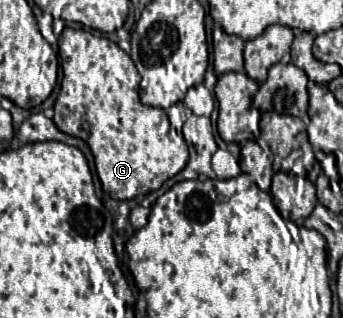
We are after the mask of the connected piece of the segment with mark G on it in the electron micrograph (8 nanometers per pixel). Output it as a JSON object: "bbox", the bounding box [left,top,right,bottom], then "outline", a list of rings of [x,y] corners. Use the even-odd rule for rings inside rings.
{"bbox":[53,28,189,200],"outline":[[[65,28],[59,38],[59,58],[63,66],[61,92],[55,102],[53,122],[65,134],[83,138],[97,164],[97,176],[106,196],[115,200],[133,200],[137,194],[147,194],[159,190],[163,182],[173,178],[185,168],[189,159],[188,146],[181,133],[173,130],[163,108],[143,106],[139,100],[141,76],[127,52],[123,52],[115,42],[103,36],[93,36],[85,30]]]}

